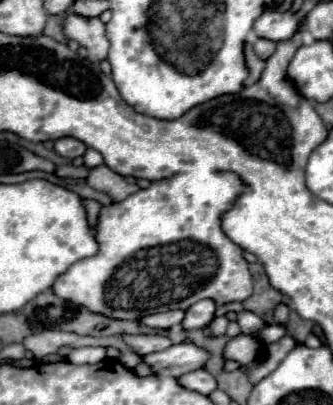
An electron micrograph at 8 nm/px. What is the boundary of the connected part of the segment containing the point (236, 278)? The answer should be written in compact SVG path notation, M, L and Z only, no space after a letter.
M187 166L183 168L181 172L177 172L175 176L171 178L163 178L163 180L155 180L149 184L149 188L141 188L137 190L135 194L127 196L123 202L115 202L111 206L103 206L101 208L101 214L99 214L99 224L97 224L97 230L95 230L95 238L99 242L99 254L91 256L91 258L85 258L85 260L79 260L75 262L63 276L57 278L57 282L53 284L53 292L65 300L71 300L75 304L81 304L85 306L87 310L91 312L101 312L109 318L119 318L119 320L139 320L143 316L149 316L149 314L157 314L157 312L165 312L165 310L187 310L191 304L203 300L203 298L211 298L217 302L217 306L221 304L229 304L229 302L243 302L251 296L253 292L253 280L251 280L251 274L249 274L249 268L247 268L247 260L243 258L243 248L233 244L227 234L223 232L221 228L221 216L223 212L231 210L235 200L247 190L247 186L243 184L243 180L239 180L239 176L235 172L219 172L219 170L201 170L201 168L195 168L195 166Z

